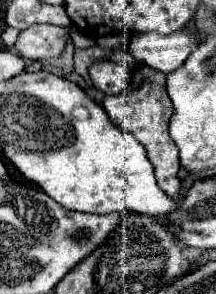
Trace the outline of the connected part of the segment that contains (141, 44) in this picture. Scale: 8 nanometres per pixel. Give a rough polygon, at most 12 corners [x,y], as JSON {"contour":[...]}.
{"contour":[[134,33],[128,51],[162,73],[180,67],[198,33]]}

